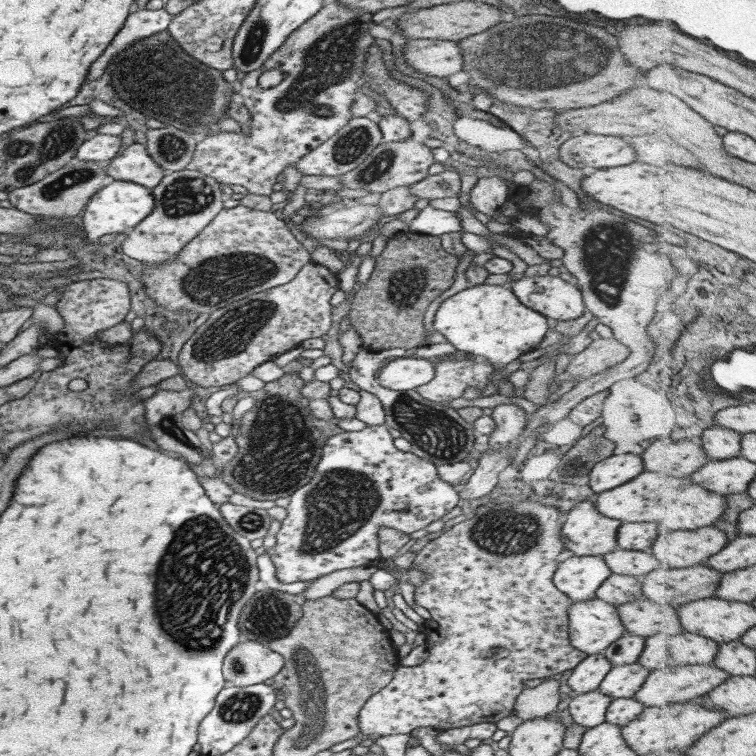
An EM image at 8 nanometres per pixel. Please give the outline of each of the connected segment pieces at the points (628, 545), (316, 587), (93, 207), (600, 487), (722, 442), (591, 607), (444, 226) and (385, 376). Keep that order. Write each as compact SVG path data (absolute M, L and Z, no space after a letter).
M655 522L621 523L616 531L616 545L621 550L648 551L659 533Z
M371 564L370 567L351 567L343 570L334 570L330 574L317 578L311 581L312 584L301 593L307 599L325 598L331 595L331 592L349 582L360 583L363 580L368 580L373 572L376 572L377 567Z
M111 180L103 188L99 188L85 205L81 215L81 224L89 242L97 242L103 234L112 232L126 232L129 228L139 224L154 207L154 196L151 189L144 188L135 182L125 180Z
M620 452L596 462L588 472L588 485L596 495L635 478L643 471L639 453Z
M715 424L704 430L700 443L707 451L709 460L725 460L741 455L742 438L740 432Z
M597 597L569 606L567 632L571 647L586 655L607 649L625 633L615 608Z
M427 205L407 223L411 233L428 234L438 237L445 232L462 232L461 224L457 220L457 212L438 210Z
M397 357L379 367L376 378L381 387L389 390L414 390L433 378L434 366L435 361L430 359Z

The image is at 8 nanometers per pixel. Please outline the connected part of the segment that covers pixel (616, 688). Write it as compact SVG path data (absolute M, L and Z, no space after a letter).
M637 662L612 666L597 689L612 699L631 698L643 684L648 671L647 668Z

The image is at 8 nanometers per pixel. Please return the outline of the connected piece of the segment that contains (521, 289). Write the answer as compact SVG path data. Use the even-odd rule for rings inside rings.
M544 271L539 276L523 276L509 285L521 304L545 318L568 321L585 310L576 285Z

